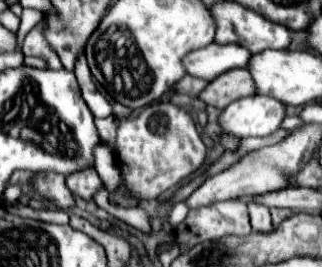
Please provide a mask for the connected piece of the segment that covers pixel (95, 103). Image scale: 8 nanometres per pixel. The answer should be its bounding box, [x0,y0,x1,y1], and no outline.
[76,52,112,118]

